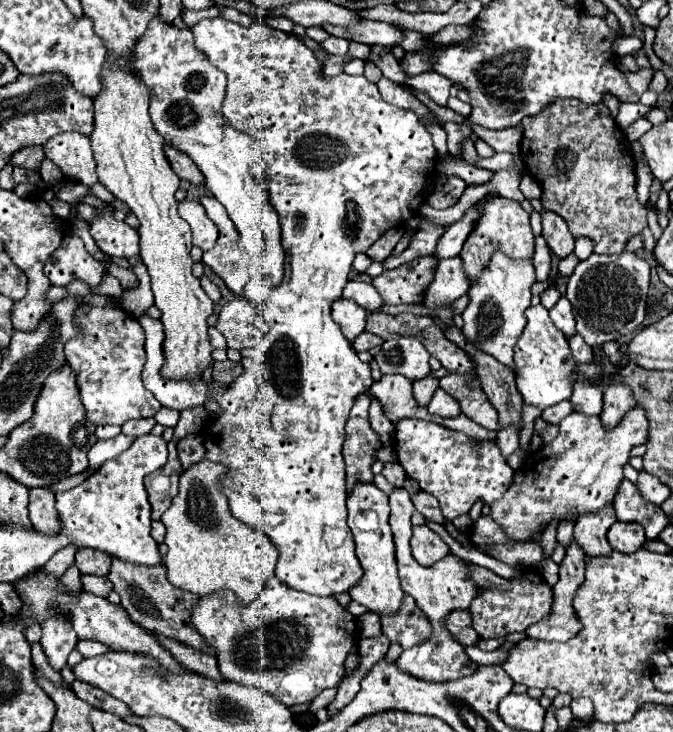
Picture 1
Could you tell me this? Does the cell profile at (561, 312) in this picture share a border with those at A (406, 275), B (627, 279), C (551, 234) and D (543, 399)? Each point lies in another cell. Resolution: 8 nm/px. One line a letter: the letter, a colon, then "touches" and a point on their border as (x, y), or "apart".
A: apart
B: touches (572, 313)
C: apart
D: touches (555, 324)

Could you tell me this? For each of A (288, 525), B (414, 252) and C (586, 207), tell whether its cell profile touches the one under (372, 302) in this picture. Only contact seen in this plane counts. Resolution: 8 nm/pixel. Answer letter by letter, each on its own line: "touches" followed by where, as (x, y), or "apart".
A: touches (343, 288)
B: apart
C: apart

